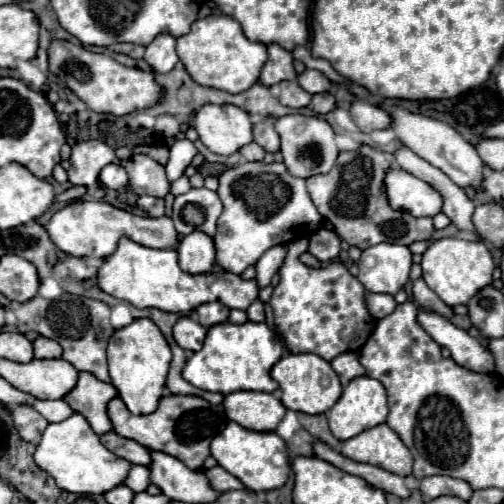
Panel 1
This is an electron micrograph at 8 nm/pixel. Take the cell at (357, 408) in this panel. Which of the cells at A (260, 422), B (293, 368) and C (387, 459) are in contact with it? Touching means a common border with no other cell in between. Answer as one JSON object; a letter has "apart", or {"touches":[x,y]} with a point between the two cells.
{"A":"apart","B":{"touches":[335,402]},"C":{"touches":[363,431]}}

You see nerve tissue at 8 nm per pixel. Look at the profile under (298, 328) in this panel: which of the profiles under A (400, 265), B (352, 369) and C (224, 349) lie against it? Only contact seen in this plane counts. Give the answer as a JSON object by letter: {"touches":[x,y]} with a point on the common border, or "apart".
{"A":{"touches":[362,284]},"B":{"touches":[342,353]},"C":{"touches":[276,332]}}

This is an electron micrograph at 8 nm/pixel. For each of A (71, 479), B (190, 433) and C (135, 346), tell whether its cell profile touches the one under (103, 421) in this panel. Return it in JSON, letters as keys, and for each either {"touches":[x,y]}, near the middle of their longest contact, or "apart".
{"A":{"touches":[87,422]},"B":{"touches":[107,412]},"C":{"touches":[114,387]}}

